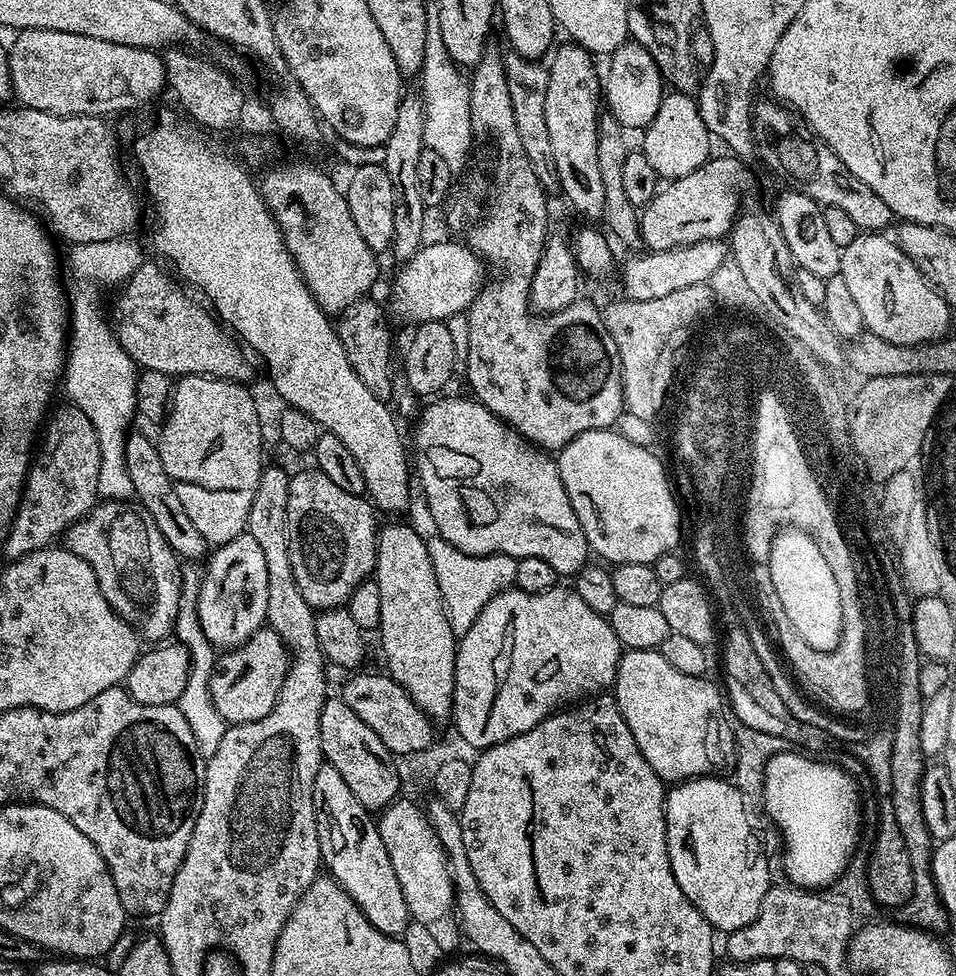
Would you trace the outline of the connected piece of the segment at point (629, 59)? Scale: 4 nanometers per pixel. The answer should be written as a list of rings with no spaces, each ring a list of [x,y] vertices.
[[[625,42],[616,52],[611,53],[612,69],[602,80],[602,96],[610,115],[620,124],[621,129],[646,128],[658,112],[664,97],[663,76],[649,54],[640,44]]]

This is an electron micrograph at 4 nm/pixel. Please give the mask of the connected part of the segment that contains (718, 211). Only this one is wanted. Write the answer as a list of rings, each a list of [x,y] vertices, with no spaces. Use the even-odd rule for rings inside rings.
[[[731,154],[711,157],[698,170],[663,185],[639,213],[641,243],[649,251],[664,251],[704,240],[723,239],[733,228],[740,193],[752,184],[743,159]]]

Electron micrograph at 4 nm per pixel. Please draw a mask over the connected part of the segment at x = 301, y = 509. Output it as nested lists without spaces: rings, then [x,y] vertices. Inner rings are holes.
[[[318,470],[311,471],[293,475],[288,481],[286,530],[290,550],[290,570],[294,570],[294,582],[309,606],[314,610],[327,610],[341,607],[349,594],[363,580],[373,575],[376,566],[377,513],[364,496],[346,494],[346,490],[334,486],[334,482],[326,478],[326,474]]]

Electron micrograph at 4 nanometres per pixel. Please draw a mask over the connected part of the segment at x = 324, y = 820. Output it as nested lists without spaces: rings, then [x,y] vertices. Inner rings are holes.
[[[326,762],[321,763],[318,774],[314,774],[312,805],[316,811],[323,867],[332,879],[344,887],[346,894],[350,894],[370,926],[387,936],[403,937],[408,924],[410,928],[406,898],[402,898],[402,886],[398,886],[394,866],[390,866],[390,854],[386,854],[377,821],[360,804],[358,798],[354,798],[342,774],[338,774],[338,770]]]

